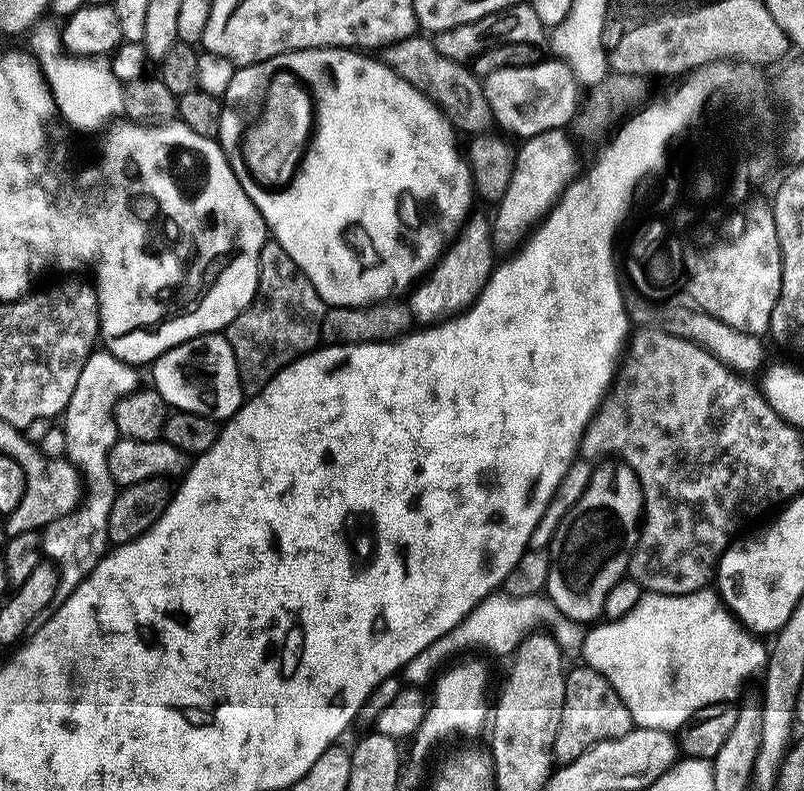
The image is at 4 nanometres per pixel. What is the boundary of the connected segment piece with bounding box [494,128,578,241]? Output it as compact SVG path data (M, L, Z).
M564 128L546 130L542 134L534 134L523 141L524 144L516 152L516 165L510 178L510 186L506 186L506 194L495 205L496 216L494 215L494 236L497 241L512 240L524 227L527 229L543 217L548 209L559 199L560 193L572 183L577 175L576 169L576 148L572 140L567 136Z

